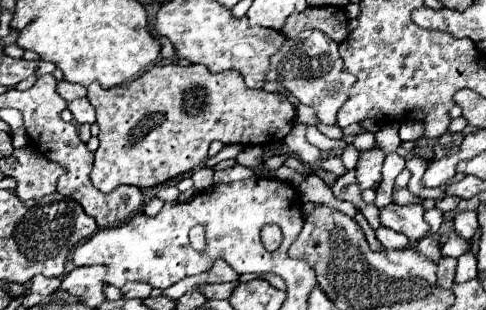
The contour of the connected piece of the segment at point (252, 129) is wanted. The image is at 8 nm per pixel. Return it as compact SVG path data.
M201 64L153 66L125 86L101 88L97 82L93 82L87 86L87 90L87 98L97 112L97 122L101 128L95 166L91 172L93 186L97 186L101 192L111 192L121 184L131 184L143 190L187 174L207 160L207 148L213 140L243 146L267 146L279 142L289 134L295 122L295 106L287 98L279 98L271 92L249 90L237 70L211 74Z

